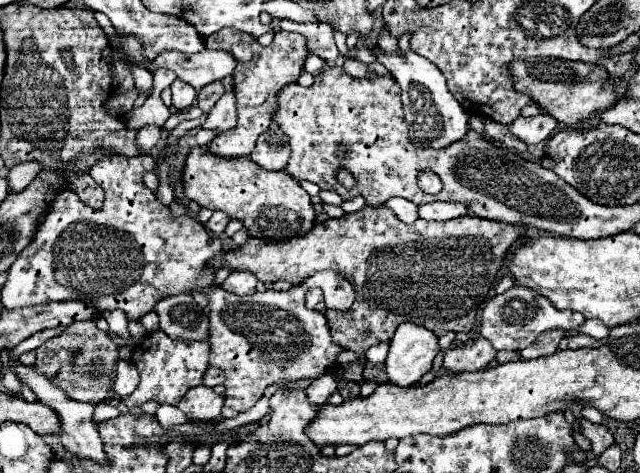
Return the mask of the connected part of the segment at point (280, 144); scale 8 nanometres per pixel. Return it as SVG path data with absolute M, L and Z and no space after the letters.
M270 129L258 137L250 159L268 171L282 171L286 169L290 153L288 137L280 129Z

